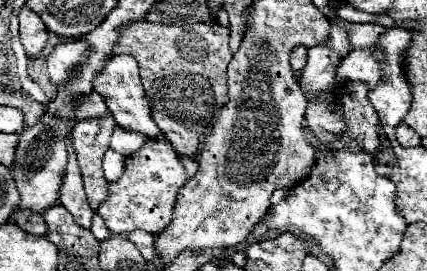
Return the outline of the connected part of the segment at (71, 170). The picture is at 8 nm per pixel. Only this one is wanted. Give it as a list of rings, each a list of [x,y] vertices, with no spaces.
[[[68,133],[68,169],[66,169],[66,177],[64,177],[64,189],[60,189],[60,203],[74,215],[74,221],[80,227],[90,229],[94,211],[90,209],[84,187],[82,187],[82,177],[80,177],[76,153],[72,147],[72,133]]]

